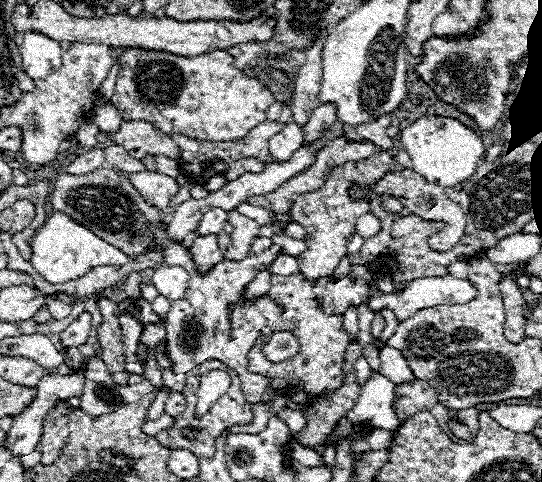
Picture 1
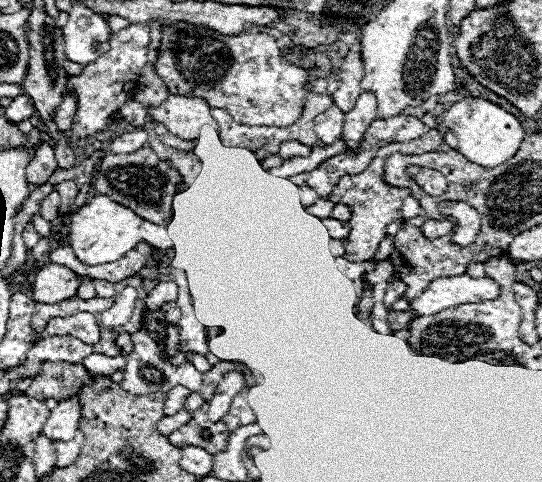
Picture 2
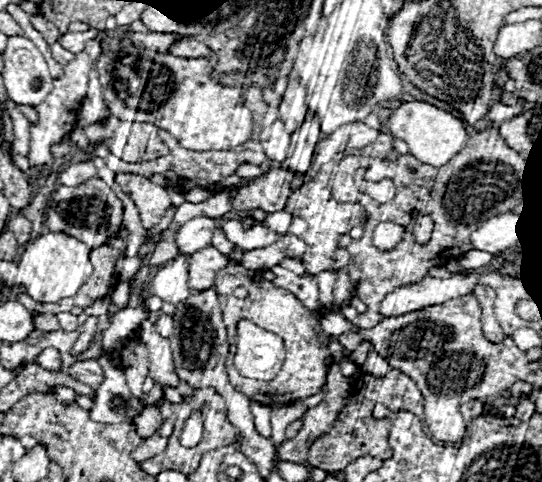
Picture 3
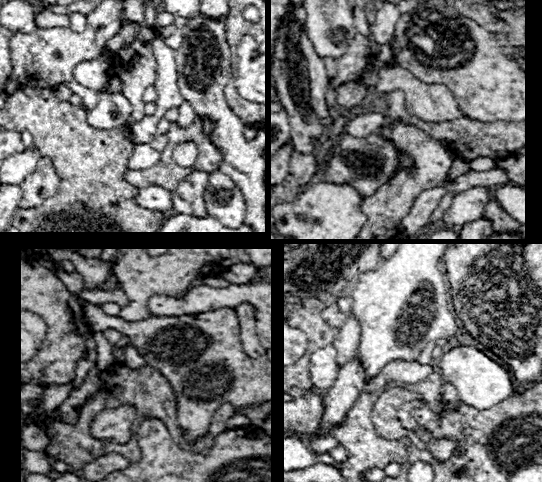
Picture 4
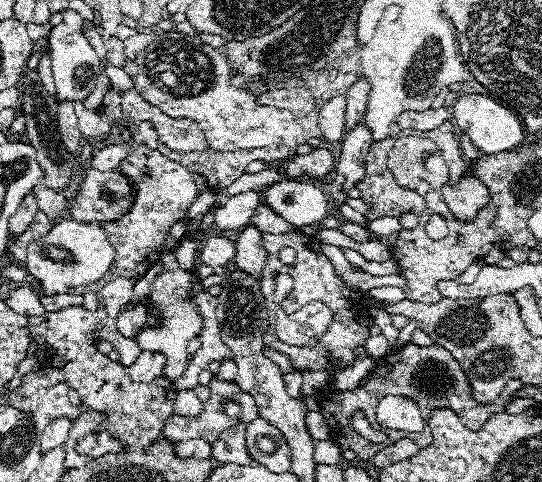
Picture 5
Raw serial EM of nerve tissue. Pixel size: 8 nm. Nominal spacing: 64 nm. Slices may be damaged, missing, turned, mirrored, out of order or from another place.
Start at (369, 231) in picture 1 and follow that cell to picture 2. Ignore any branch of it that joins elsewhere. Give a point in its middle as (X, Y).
(411, 208)

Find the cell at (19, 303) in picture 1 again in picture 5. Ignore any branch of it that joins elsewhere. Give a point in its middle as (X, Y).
(24, 301)

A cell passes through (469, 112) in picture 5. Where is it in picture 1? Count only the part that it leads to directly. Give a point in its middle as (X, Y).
(442, 150)

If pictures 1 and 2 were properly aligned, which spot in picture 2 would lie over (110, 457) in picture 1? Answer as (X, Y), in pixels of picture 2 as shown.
(126, 454)

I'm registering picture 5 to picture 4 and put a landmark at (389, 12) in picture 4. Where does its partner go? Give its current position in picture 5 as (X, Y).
(132, 43)

